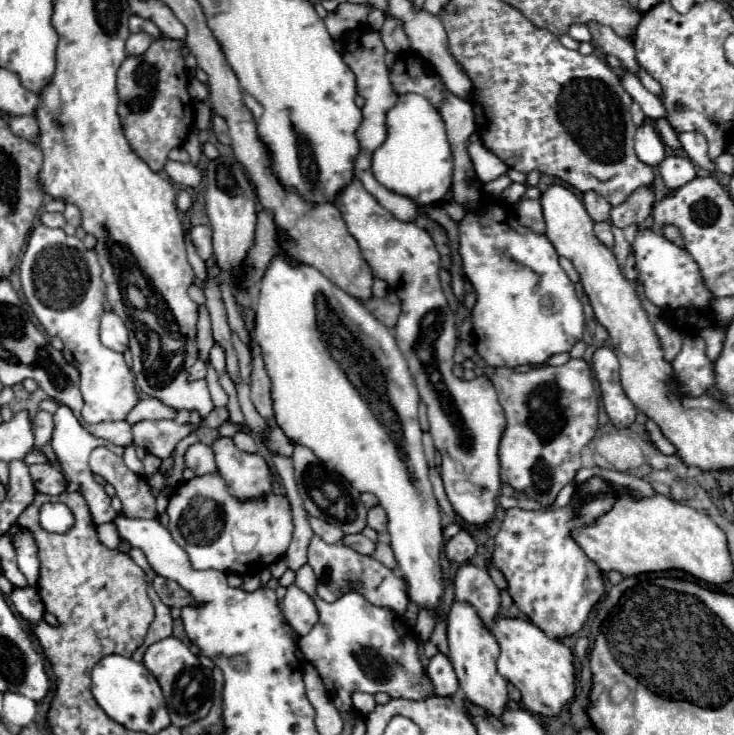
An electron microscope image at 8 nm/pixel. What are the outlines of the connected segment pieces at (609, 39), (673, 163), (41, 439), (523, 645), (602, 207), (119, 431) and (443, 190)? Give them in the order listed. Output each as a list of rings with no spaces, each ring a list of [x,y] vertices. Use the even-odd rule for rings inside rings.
[[[587,24],[587,28],[593,34],[593,42],[597,40],[597,46],[605,52],[605,54],[613,54],[621,60],[623,68],[637,72],[639,70],[639,62],[635,58],[635,48],[631,42],[619,38],[611,28],[603,26],[603,24]]]
[[[669,156],[659,164],[659,174],[669,190],[677,190],[695,178],[695,166],[685,156]]]
[[[39,410],[35,420],[33,420],[33,426],[35,426],[35,448],[41,448],[43,444],[47,444],[51,440],[53,416],[49,412]]]
[[[497,618],[491,632],[501,646],[497,670],[505,676],[505,680],[521,690],[521,702],[525,708],[543,716],[559,716],[563,706],[575,696],[575,666],[571,648],[549,638],[535,624],[521,618]]]
[[[585,192],[585,194],[583,194],[583,204],[585,204],[589,216],[591,216],[595,222],[609,220],[611,204],[609,204],[607,200],[603,200],[603,196],[599,196],[597,192]]]
[[[103,422],[103,424],[85,424],[83,428],[87,428],[93,436],[109,440],[117,446],[127,446],[133,442],[133,432],[131,426],[127,422]]]
[[[403,94],[385,118],[387,138],[373,152],[373,176],[387,190],[411,198],[417,206],[439,206],[451,190],[453,154],[439,110],[419,94]]]

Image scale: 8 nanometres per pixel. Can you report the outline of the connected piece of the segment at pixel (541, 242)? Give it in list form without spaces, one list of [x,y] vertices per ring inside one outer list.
[[[483,202],[483,214],[477,214],[473,210],[467,210],[465,218],[459,222],[459,254],[463,258],[463,272],[469,278],[469,282],[473,284],[475,292],[477,292],[477,304],[471,312],[471,320],[473,320],[473,330],[475,330],[475,346],[479,356],[489,364],[489,366],[521,366],[521,364],[541,364],[545,362],[549,356],[553,354],[561,354],[561,352],[569,352],[573,348],[573,344],[577,340],[581,340],[583,336],[583,306],[575,294],[575,286],[569,280],[569,276],[563,272],[563,268],[559,266],[559,256],[553,248],[553,244],[549,242],[547,236],[539,236],[533,230],[529,230],[527,226],[521,226],[515,216],[509,212],[509,208],[503,206],[503,202]]]

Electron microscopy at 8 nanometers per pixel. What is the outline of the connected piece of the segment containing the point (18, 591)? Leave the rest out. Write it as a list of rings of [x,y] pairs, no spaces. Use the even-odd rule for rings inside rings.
[[[15,588],[11,594],[11,602],[17,608],[17,612],[31,624],[39,624],[43,620],[45,606],[37,594],[35,588]]]

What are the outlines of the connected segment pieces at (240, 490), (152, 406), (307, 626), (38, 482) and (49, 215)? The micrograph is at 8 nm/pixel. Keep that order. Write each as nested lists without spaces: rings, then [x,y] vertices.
[[[219,436],[211,448],[217,470],[225,478],[233,496],[247,500],[271,492],[271,470],[259,454],[247,454],[239,450],[231,438],[223,436]]]
[[[143,398],[127,416],[127,422],[133,426],[141,420],[175,420],[175,410],[167,408],[167,404],[163,404],[161,400],[155,398]]]
[[[291,584],[287,588],[287,594],[285,594],[283,602],[281,602],[281,608],[283,608],[285,618],[289,620],[289,624],[293,626],[293,630],[299,636],[305,636],[317,624],[317,620],[319,620],[315,602],[311,600],[311,596],[307,596],[295,584]]]
[[[33,464],[29,466],[29,474],[37,492],[47,496],[59,496],[67,490],[67,480],[59,468],[53,464]]]
[[[43,212],[41,222],[45,226],[51,226],[51,228],[63,228],[65,226],[65,218],[61,212]]]

